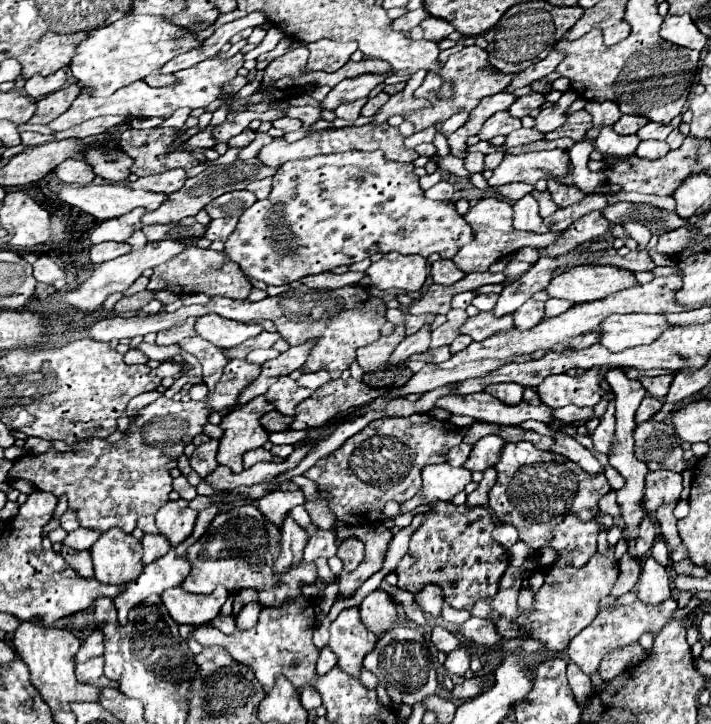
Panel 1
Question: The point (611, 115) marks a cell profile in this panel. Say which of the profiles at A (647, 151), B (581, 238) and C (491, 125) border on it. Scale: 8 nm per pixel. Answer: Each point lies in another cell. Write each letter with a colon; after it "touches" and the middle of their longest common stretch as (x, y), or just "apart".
A: apart
B: apart
C: apart

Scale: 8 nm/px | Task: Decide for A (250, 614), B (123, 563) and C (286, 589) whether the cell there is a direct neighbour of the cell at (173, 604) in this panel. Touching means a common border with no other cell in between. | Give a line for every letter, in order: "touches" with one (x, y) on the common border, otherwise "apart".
A: apart
B: apart
C: touches (204, 593)

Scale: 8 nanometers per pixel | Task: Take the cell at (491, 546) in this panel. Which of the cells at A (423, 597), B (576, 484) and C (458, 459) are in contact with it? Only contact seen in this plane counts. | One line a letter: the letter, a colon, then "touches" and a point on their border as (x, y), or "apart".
A: touches (436, 585)
B: touches (492, 513)
C: apart

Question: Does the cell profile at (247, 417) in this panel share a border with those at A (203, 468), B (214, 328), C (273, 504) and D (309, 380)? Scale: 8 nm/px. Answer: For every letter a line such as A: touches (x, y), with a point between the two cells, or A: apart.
A: touches (217, 453)
B: apart
C: apart
D: apart

